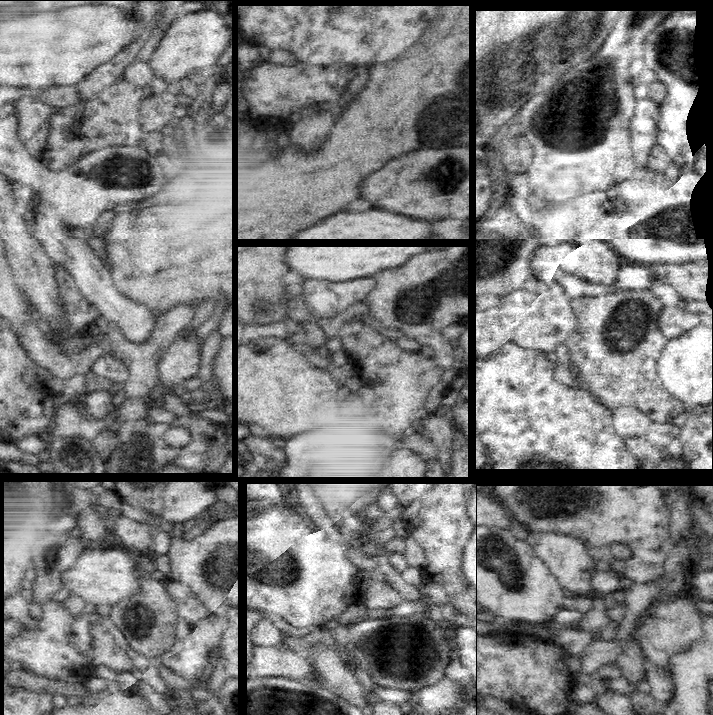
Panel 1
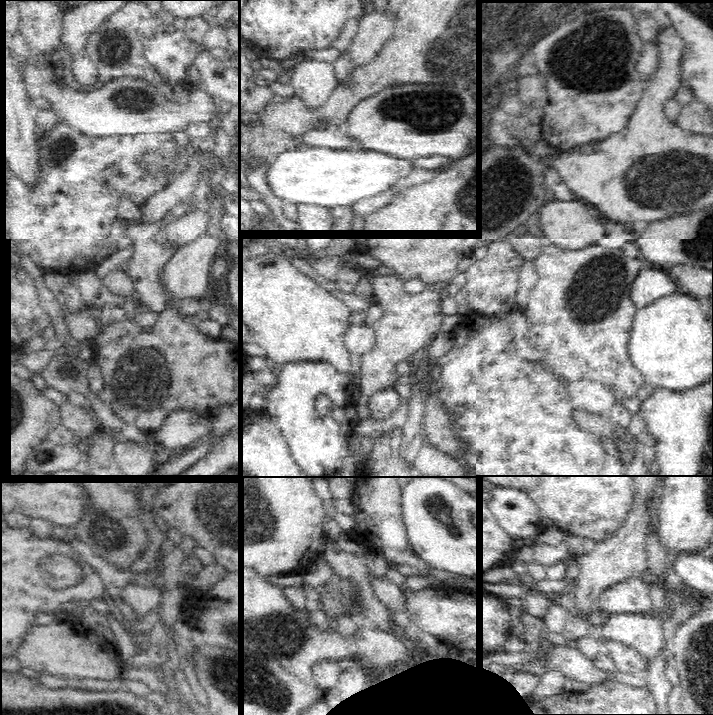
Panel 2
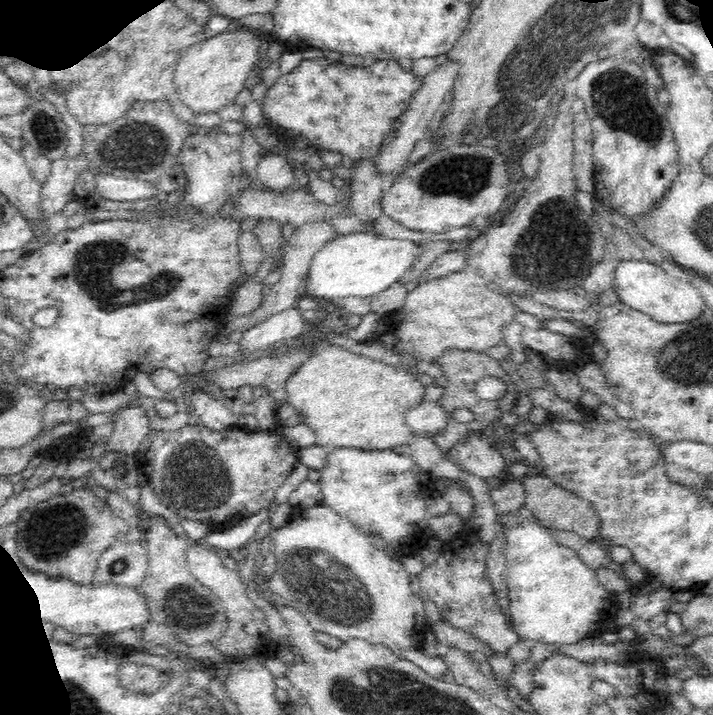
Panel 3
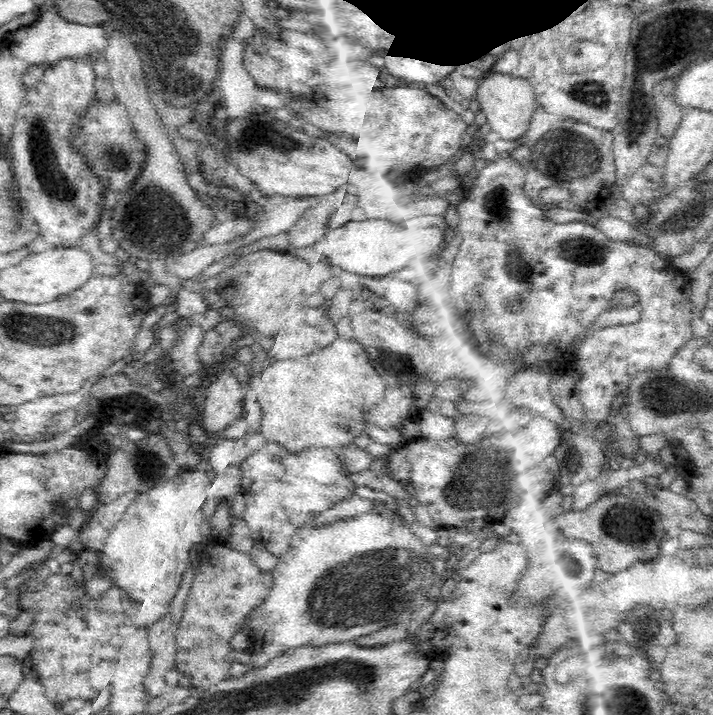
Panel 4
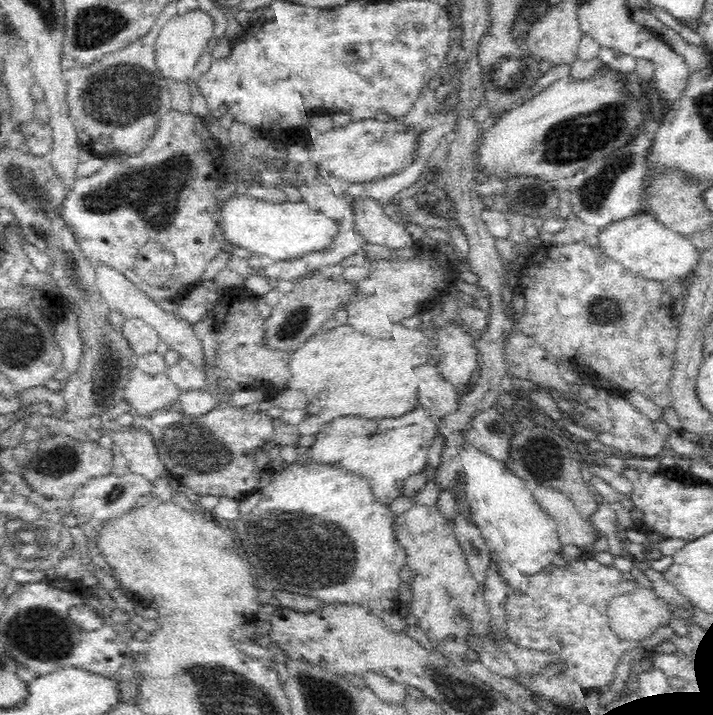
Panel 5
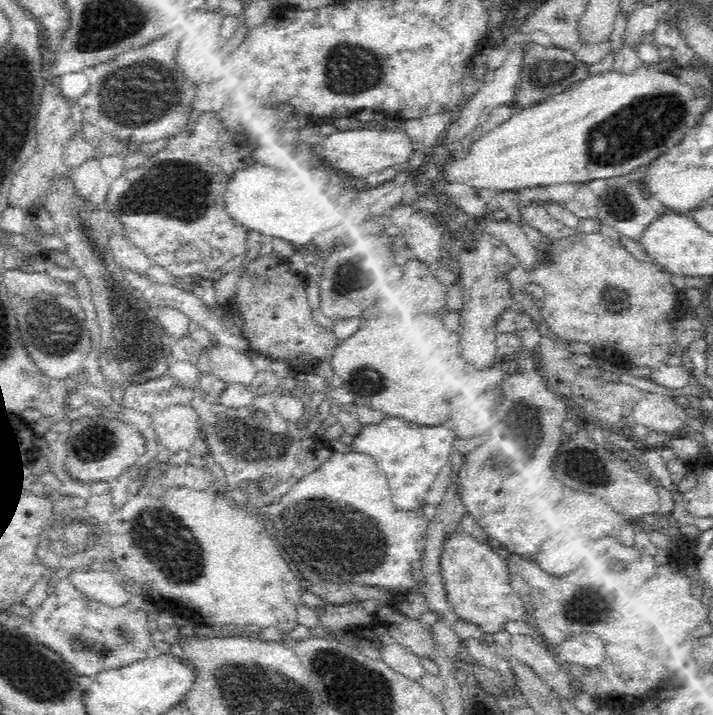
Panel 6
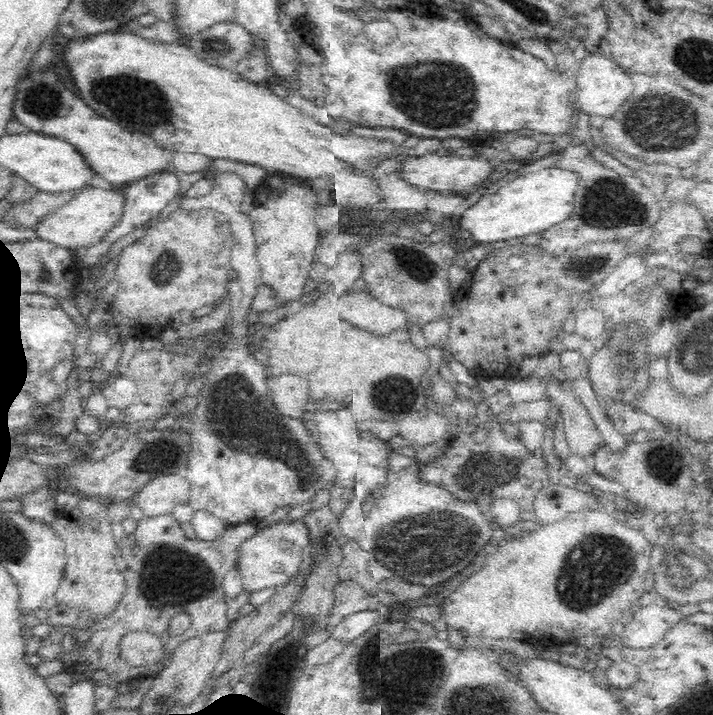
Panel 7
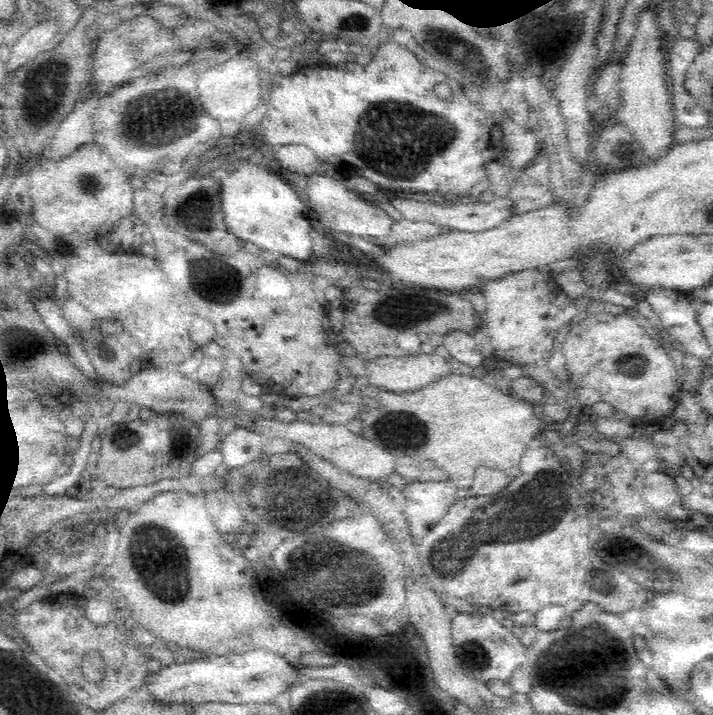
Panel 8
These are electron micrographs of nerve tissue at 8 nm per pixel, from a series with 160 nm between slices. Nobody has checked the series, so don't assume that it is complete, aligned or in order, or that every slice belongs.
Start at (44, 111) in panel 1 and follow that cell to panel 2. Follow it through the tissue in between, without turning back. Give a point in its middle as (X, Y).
(41, 20)

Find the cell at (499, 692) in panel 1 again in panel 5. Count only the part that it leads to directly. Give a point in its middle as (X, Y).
(570, 601)

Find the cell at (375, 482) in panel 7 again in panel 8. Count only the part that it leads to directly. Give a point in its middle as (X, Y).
(428, 503)

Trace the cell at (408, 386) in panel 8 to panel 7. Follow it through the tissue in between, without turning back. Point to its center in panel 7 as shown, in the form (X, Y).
(362, 310)

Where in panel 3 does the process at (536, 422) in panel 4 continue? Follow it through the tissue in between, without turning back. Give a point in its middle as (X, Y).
(131, 429)

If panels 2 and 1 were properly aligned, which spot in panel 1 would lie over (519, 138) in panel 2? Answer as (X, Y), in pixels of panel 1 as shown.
(511, 195)

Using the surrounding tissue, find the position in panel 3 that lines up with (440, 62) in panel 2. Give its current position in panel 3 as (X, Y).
(489, 129)

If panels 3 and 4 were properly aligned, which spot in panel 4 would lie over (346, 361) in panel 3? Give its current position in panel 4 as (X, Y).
(336, 352)

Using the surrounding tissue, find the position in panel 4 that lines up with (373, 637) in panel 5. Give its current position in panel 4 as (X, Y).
(278, 676)

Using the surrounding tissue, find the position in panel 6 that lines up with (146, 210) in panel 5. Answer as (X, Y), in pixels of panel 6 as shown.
(179, 207)

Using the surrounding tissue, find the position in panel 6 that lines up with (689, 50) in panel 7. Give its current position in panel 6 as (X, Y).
(105, 12)

